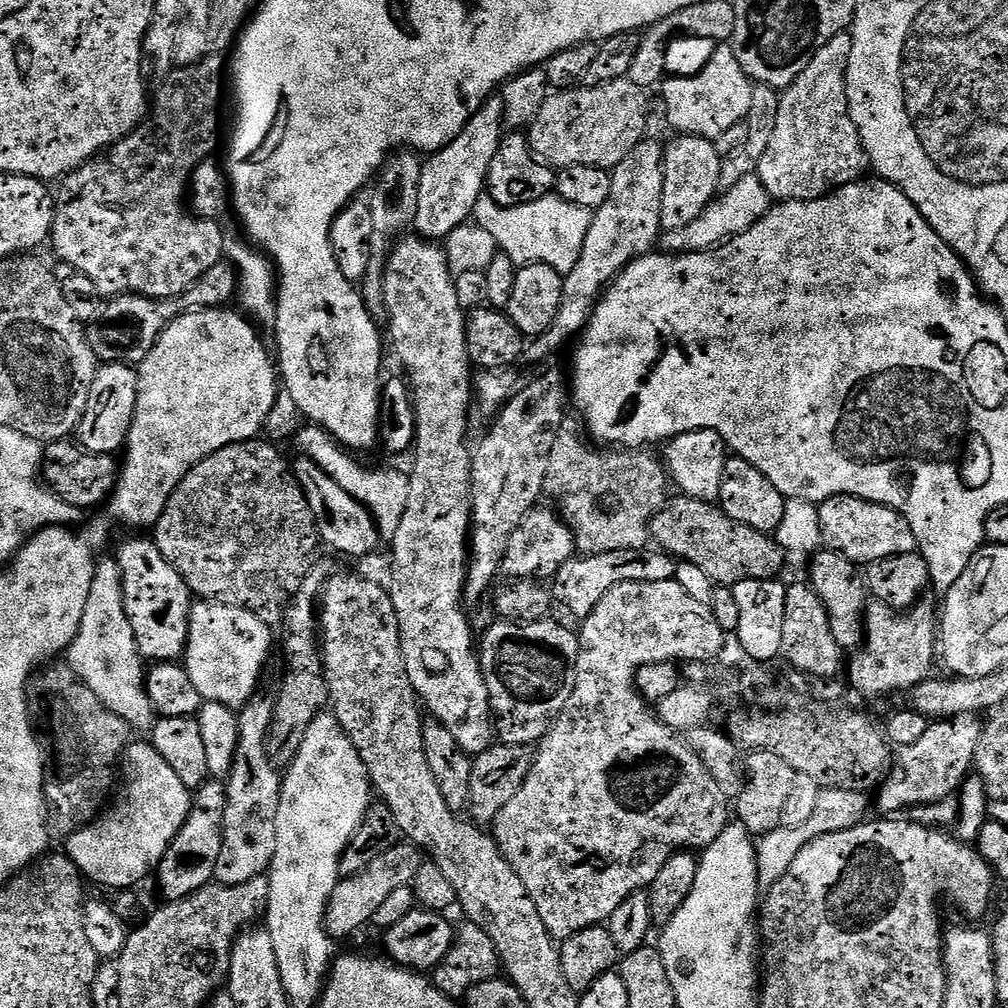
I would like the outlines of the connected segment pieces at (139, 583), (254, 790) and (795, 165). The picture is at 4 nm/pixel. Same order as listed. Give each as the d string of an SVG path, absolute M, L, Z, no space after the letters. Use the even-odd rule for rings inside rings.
M152 538L126 541L121 546L120 553L115 553L114 559L120 566L126 614L130 618L130 626L134 626L134 638L141 657L148 662L179 661L188 648L190 614L194 603L187 582L178 574L178 570L174 570L174 566L170 566L170 562L166 562L166 558L162 558L156 541Z
M257 694L239 709L240 734L236 762L232 773L226 778L228 797L222 800L224 805L224 841L222 854L218 854L215 883L238 886L242 882L250 882L254 878L265 875L272 867L272 859L276 853L276 823L278 822L278 802L280 801L281 773L273 764L268 753L268 734L272 731L272 722L276 718L276 702L271 695Z
M851 33L835 35L790 87L783 89L778 122L758 171L762 186L766 186L773 201L826 196L837 188L855 184L869 171L868 155L848 109L846 70L852 49ZM799 92L808 96L829 96L828 104L820 100L796 100Z

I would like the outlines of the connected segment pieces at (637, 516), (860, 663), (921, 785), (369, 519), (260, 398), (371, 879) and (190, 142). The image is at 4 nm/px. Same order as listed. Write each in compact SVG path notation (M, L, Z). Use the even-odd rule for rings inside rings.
M565 415L550 449L544 490L560 503L558 511L574 534L577 553L593 556L610 554L610 550L649 547L652 519L670 499L667 467L663 459L655 460L650 453L601 450L590 442L583 423L575 415Z
M869 599L864 606L864 634L862 647L855 653L852 661L847 661L846 676L852 683L852 688L860 696L868 700L880 700L883 696L892 696L895 692L907 693L918 687L920 683L933 675L932 663L938 660L938 608L928 601L921 599L920 603L906 612L895 612L886 602Z
M979 715L954 716L951 719L940 718L929 723L926 734L914 742L914 746L902 746L896 748L894 752L894 763L890 771L884 778L883 784L878 789L880 795L881 813L900 814L905 810L911 810L923 804L933 804L955 797L956 791L960 788L960 783L968 776L968 771L973 771L976 763L976 748L980 745L980 736L984 732L984 724Z
M305 456L297 457L293 463L293 472L297 482L303 488L310 508L315 514L321 541L348 556L364 556L372 553L382 542L376 522L362 503L356 501L344 488L340 488L334 479L313 460Z
M228 306L202 308L185 312L183 316L176 317L168 324L168 329L158 338L154 350L150 350L150 354L146 354L146 358L138 366L140 381L138 382L136 417L128 435L126 451L123 453L123 456L125 455L124 460L122 456L122 467L119 469L116 478L116 489L112 491L110 497L112 516L118 523L125 524L128 528L155 529L157 522L160 521L166 510L166 502L170 502L170 494L174 494L174 490L182 482L182 478L186 478L186 474L190 474L190 470L194 466L198 466L198 462L202 462L210 454L214 454L231 444L240 444L243 440L255 440L265 431L267 416L275 406L278 397L278 368L274 363L273 353L272 356L268 353L263 338L256 333L255 326L257 327L257 325L243 311L235 310L236 312L231 312L232 310Z
M401 842L386 850L386 854L374 858L366 870L358 870L358 874L341 878L328 900L328 909L324 915L324 927L328 929L328 935L333 941L340 942L354 935L359 928L369 927L374 914L385 904L386 898L394 890L412 885L418 870L425 863L426 856L421 849L411 842Z
M219 55L208 56L204 60L199 60L197 64L186 64L183 66L173 67L167 76L159 81L160 89L153 95L150 100L150 115L140 125L129 134L124 136L117 144L107 149L106 154L101 154L77 168L74 172L69 172L63 177L60 188L60 196L54 200L54 215L52 218L52 234L50 237L50 245L58 255L64 259L65 265L71 266L76 271L86 274L86 278L90 278L90 282L94 282L94 286L98 286L101 296L105 298L115 298L118 296L146 296L154 300L176 299L177 296L184 295L198 283L206 274L206 270L210 270L210 266L221 263L222 257L225 255L224 247L225 233L220 230L221 225L214 220L198 220L191 215L186 207L186 193L188 183L192 177L192 172L205 159L203 144L212 144L220 136L220 99L224 96L224 88L226 92L226 64L220 61Z

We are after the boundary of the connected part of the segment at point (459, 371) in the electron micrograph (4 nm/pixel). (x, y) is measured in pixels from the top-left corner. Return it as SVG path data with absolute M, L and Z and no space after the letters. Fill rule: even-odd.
M412 234L391 249L384 274L384 310L396 356L404 363L405 370L409 372L407 375L415 385L416 406L416 461L410 469L409 502L402 524L390 541L390 595L400 627L400 649L404 655L406 674L423 707L427 711L429 708L432 711L429 713L440 720L450 734L454 734L464 752L479 754L493 747L494 717L474 640L472 644L472 628L468 625L468 616L464 613L466 608L462 603L468 574L468 533L472 523L473 454L473 449L467 448L464 443L468 440L468 415L472 408L474 412L474 365L468 359L466 310L458 302L454 277L448 268L443 247Z

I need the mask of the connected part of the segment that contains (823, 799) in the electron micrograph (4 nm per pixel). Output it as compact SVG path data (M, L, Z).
M821 788L818 796L818 806L814 814L802 826L783 826L770 830L765 836L755 837L756 869L758 870L758 882L761 889L767 890L775 886L790 870L790 866L800 851L808 844L814 842L820 836L834 834L842 830L850 830L855 824L865 823L868 812L869 797L863 792L854 790L834 790L833 788Z

